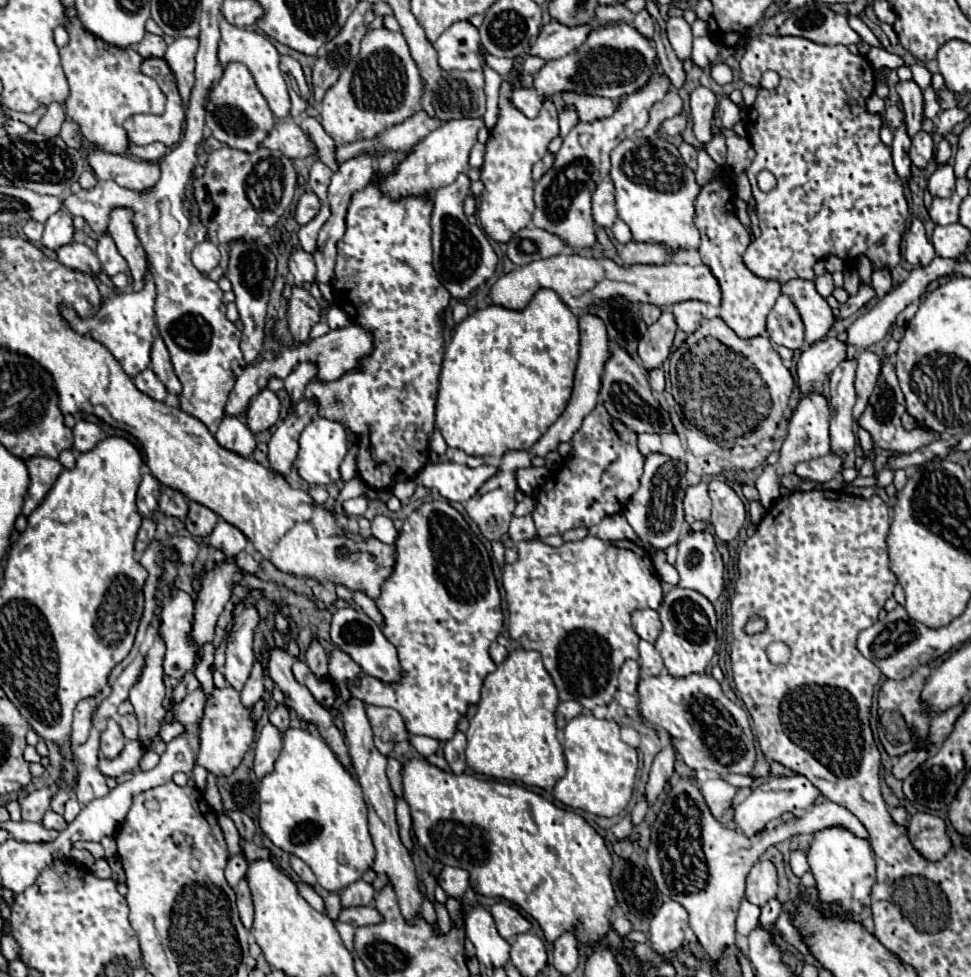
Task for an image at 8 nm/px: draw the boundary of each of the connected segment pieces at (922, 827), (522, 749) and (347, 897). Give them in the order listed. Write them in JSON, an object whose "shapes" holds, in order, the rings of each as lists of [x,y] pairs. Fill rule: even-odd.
{"shapes":[[[[919,812],[909,820],[909,838],[913,846],[929,860],[941,860],[951,848],[947,824],[943,818]]],[[[517,648],[513,650],[495,672],[491,672],[481,688],[481,700],[477,706],[477,714],[473,716],[467,730],[467,764],[477,772],[503,780],[519,780],[527,786],[539,786],[545,790],[553,790],[555,782],[565,776],[565,756],[563,748],[557,740],[557,716],[559,694],[543,666],[543,658],[537,650]]],[[[357,880],[357,882],[353,882],[353,886],[347,886],[339,896],[341,896],[341,906],[343,908],[353,908],[353,906],[373,904],[375,892],[373,892],[371,884],[363,882],[363,880]]]]}

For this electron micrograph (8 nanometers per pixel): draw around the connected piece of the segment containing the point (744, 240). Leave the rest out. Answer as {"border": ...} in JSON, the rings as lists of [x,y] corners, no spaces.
{"border":[[[715,178],[713,182],[701,188],[701,194],[697,196],[697,226],[701,230],[699,256],[721,286],[719,318],[741,338],[765,336],[767,334],[765,318],[781,294],[781,284],[761,282],[761,278],[751,274],[743,264],[741,256],[749,246],[751,238],[747,228],[735,216],[733,208],[735,208],[735,194],[723,178]]]}

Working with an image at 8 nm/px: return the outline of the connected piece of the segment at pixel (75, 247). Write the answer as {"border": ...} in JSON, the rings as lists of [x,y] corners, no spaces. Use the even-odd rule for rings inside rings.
{"border":[[[69,242],[61,248],[57,248],[55,252],[57,252],[57,260],[61,264],[65,264],[67,268],[81,270],[81,272],[91,272],[91,274],[101,270],[101,264],[99,264],[97,256],[81,242]]]}

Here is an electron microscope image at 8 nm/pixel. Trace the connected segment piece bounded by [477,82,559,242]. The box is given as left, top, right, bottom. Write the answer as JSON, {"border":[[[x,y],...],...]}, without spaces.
{"border":[[[503,82],[499,98],[499,120],[485,144],[485,162],[481,166],[481,180],[485,184],[485,190],[481,194],[481,212],[477,212],[477,218],[489,238],[497,242],[509,242],[513,234],[517,234],[531,222],[535,210],[531,168],[539,158],[547,154],[547,144],[557,134],[557,110],[553,110],[553,106],[545,106],[545,110],[541,110],[535,120],[529,120],[519,110],[513,110],[513,106],[509,106],[509,82]]]}

